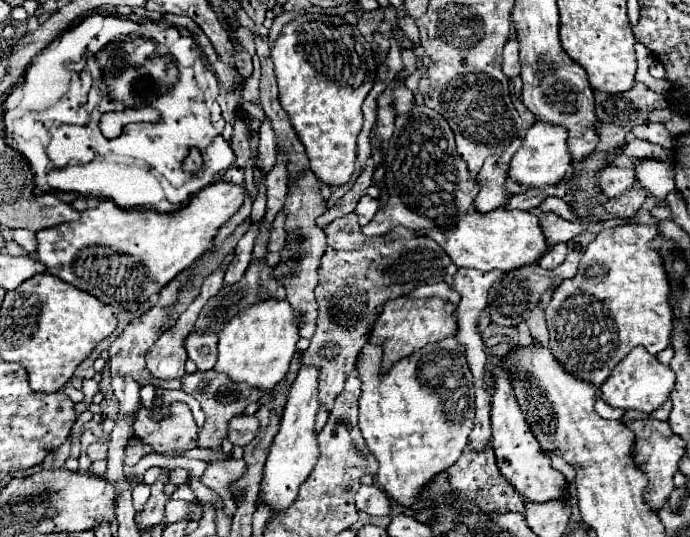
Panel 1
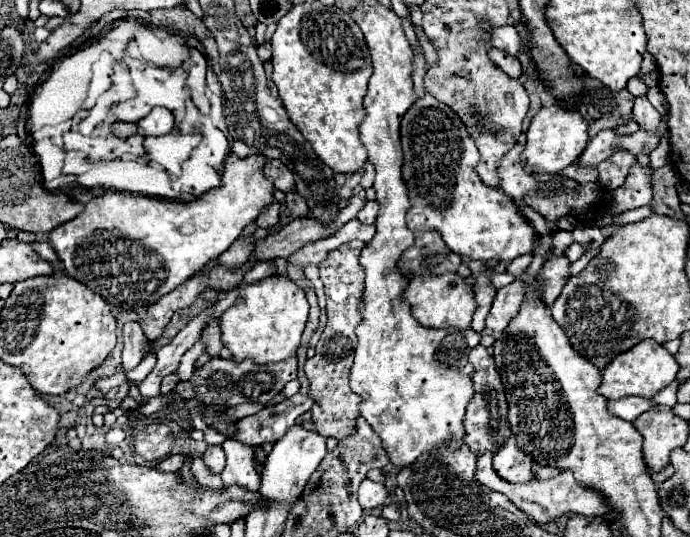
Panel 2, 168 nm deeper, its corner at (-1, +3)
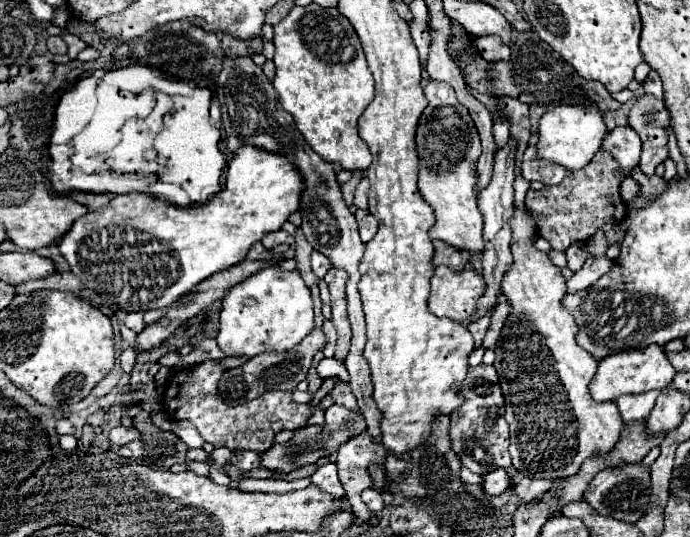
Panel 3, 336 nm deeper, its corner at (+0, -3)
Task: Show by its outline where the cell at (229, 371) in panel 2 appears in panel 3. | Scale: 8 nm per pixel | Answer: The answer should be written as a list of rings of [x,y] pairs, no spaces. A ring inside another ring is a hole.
[[[314,328],[310,332],[310,336],[306,336],[306,340],[302,340],[302,344],[298,344],[298,348],[292,348],[290,352],[286,352],[282,356],[254,356],[254,360],[248,360],[246,364],[226,370],[222,374],[222,378],[218,380],[218,394],[226,404],[240,406],[240,404],[246,404],[246,402],[262,396],[268,390],[294,390],[296,384],[306,378],[314,352],[318,348],[324,348],[324,344],[326,344],[324,332],[320,328]]]

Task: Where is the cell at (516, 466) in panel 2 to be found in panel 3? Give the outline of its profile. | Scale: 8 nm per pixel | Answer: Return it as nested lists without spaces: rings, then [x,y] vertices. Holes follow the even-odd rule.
[[[502,468],[488,472],[488,474],[484,476],[482,486],[484,486],[484,492],[486,492],[488,496],[496,496],[496,494],[502,494],[502,492],[506,492],[506,490],[512,488],[510,476],[508,476]]]

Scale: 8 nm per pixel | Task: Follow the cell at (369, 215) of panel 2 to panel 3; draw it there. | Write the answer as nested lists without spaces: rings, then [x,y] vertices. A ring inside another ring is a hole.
[[[366,214],[364,220],[360,222],[360,238],[362,238],[362,242],[368,242],[376,234],[376,230],[378,230],[376,218],[372,214]]]

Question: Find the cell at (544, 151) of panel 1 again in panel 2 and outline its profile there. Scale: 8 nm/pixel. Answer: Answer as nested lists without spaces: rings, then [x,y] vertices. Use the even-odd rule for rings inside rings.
[[[549,106],[549,108],[541,108],[527,130],[527,144],[523,150],[523,162],[525,168],[531,174],[557,174],[563,168],[571,166],[585,150],[587,142],[589,142],[589,126],[583,114],[567,110],[563,106]]]

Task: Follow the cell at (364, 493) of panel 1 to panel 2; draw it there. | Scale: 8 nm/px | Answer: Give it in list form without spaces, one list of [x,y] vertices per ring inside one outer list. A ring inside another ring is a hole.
[[[365,480],[361,482],[359,486],[359,502],[363,508],[377,508],[377,506],[383,506],[389,498],[389,492],[383,484],[379,482],[371,482],[371,480]]]

